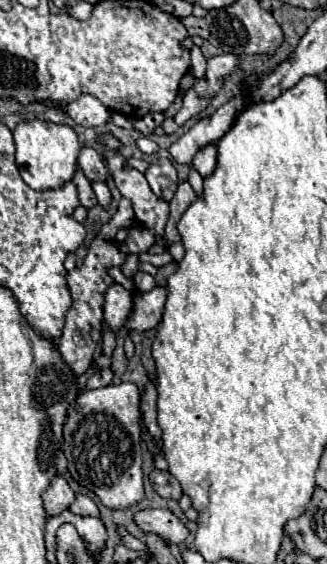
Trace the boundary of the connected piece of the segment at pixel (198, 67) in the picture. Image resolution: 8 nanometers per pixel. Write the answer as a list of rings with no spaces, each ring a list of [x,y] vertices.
[[[199,46],[191,48],[191,72],[195,74],[197,80],[205,80],[205,70],[207,70],[207,60],[201,54]]]

